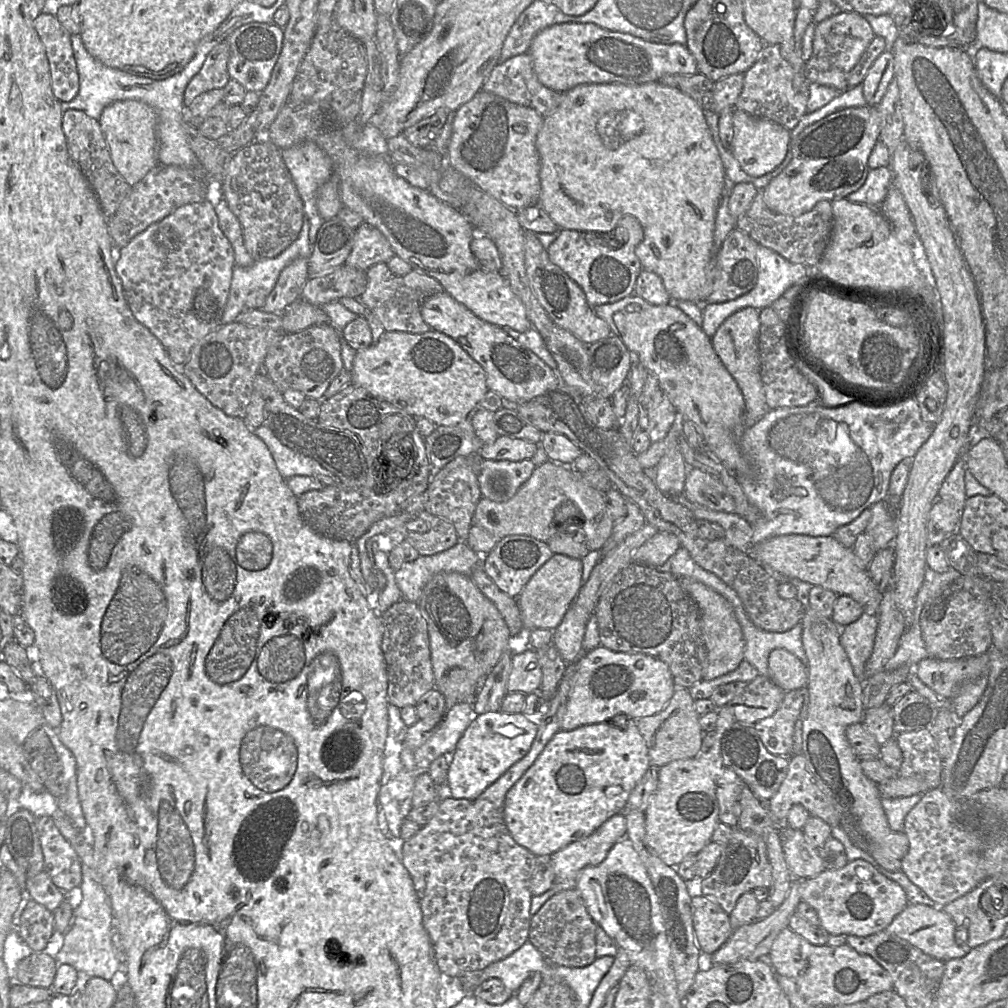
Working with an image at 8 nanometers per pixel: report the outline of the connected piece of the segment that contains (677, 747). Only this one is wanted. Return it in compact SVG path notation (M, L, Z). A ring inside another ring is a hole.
M676 688L672 698L660 712L636 721L651 764L656 769L675 760L692 758L700 752L704 731L699 725L700 716L695 711L694 701L687 688Z

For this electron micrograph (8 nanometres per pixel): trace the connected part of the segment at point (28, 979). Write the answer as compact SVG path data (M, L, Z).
M30 952L12 974L13 982L39 988L51 988L58 963L45 952Z

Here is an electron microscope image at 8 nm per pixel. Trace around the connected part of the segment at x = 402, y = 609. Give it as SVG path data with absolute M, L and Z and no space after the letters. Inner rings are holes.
M402 599L379 614L383 625L382 651L388 674L388 701L402 708L415 706L434 686L428 624L416 602Z

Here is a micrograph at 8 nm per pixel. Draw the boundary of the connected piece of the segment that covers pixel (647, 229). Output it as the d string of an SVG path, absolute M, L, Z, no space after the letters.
M659 81L641 85L625 85L621 83L580 84L560 93L560 101L556 108L543 119L537 134L536 148L540 157L540 195L538 205L542 207L552 220L563 230L576 230L597 234L613 234L618 222L626 215L634 216L640 222L644 238L636 246L635 254L644 270L656 273L661 277L665 289L672 301L687 300L705 304L712 291L713 234L717 210L727 182L724 166L717 147L708 128L703 109L690 96L680 90L665 86Z

